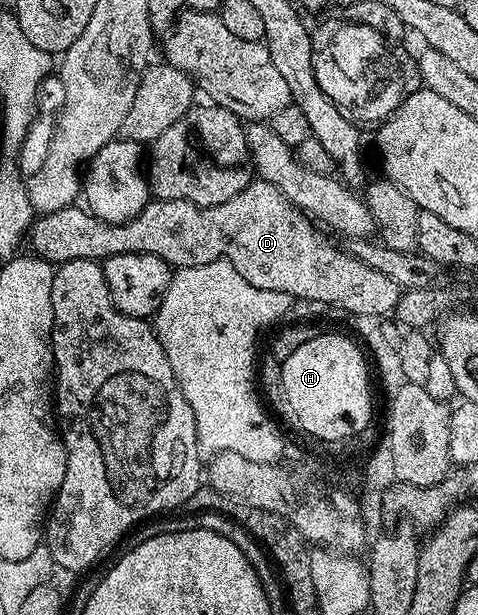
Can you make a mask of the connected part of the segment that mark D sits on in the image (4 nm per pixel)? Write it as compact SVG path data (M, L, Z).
M253 179L245 189L238 191L238 195L234 195L234 199L226 199L226 203L218 203L214 207L206 207L205 209L200 209L197 205L189 201L157 201L152 199L149 200L147 207L145 207L142 212L138 215L134 215L134 219L130 219L126 223L106 223L105 221L98 220L93 213L89 213L87 208L76 208L77 206L75 204L67 205L65 209L59 209L53 213L41 213L33 220L30 230L30 245L32 241L31 252L35 254L35 256L43 257L45 261L53 263L63 263L65 261L73 261L74 259L90 259L91 261L103 262L104 258L113 257L114 255L145 253L146 255L158 255L158 259L162 259L168 266L175 267L176 269L198 267L206 263L225 260L229 261L229 263L236 268L238 275L242 275L242 279L246 279L246 283L250 283L259 289L285 293L298 301L318 299L318 303L330 303L334 307L338 307L341 314L344 315L353 313L356 317L380 317L379 319L384 319L396 313L396 305L399 303L402 288L394 279L390 279L389 276L384 275L381 271L375 270L374 267L370 267L366 263L362 263L347 248L339 249L334 242L327 241L327 239L323 237L325 234L321 232L305 214L301 213L296 206L290 204L286 199L286 195L282 195L282 191L278 191L278 187L274 187L270 183L259 179Z

